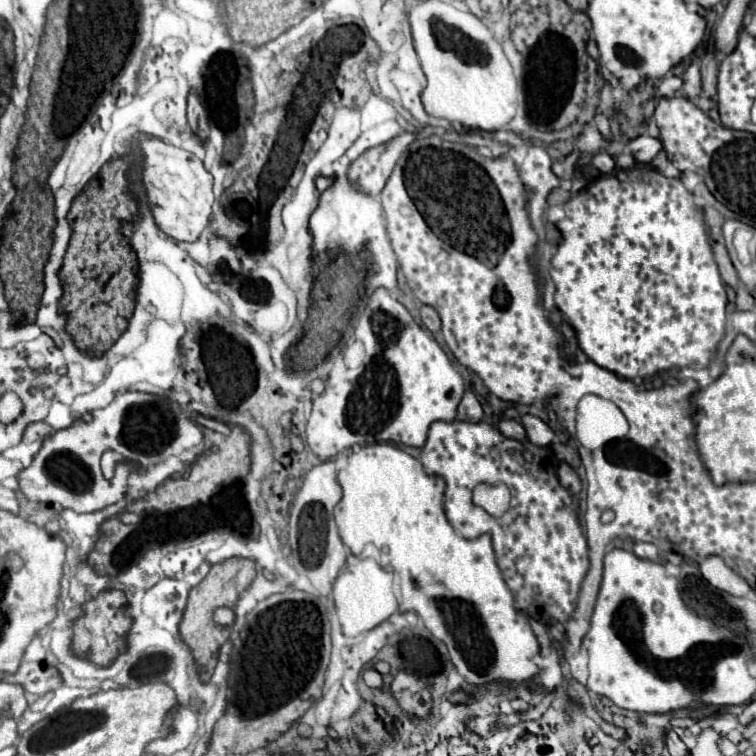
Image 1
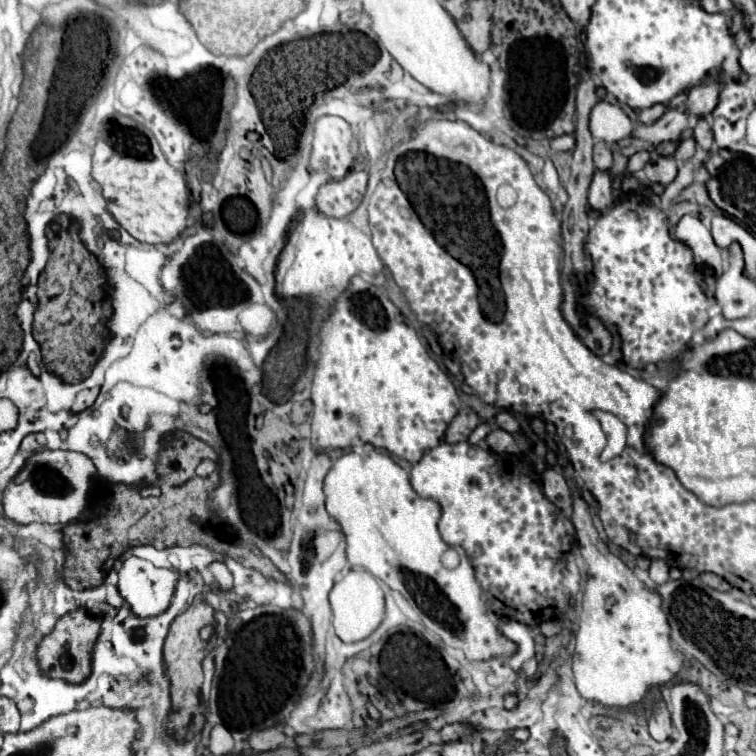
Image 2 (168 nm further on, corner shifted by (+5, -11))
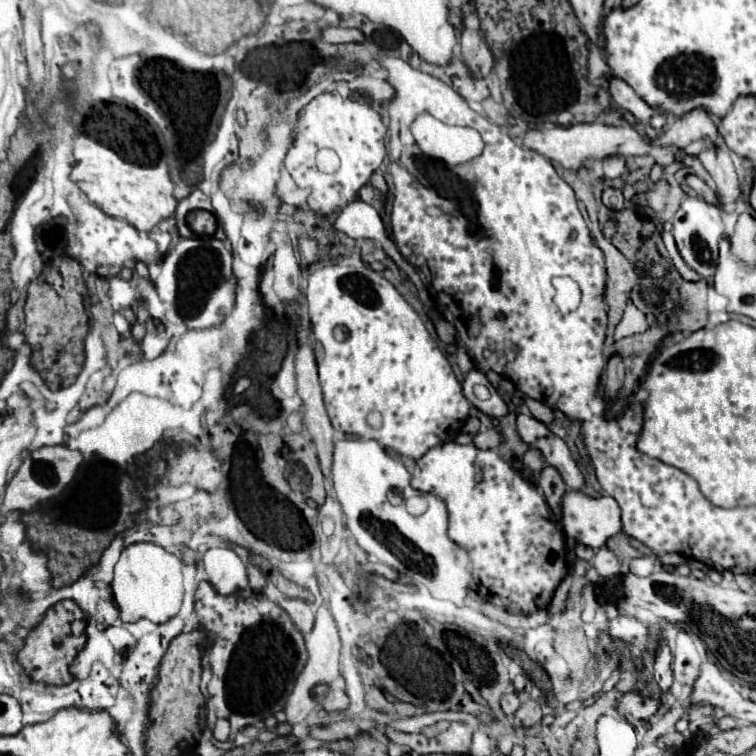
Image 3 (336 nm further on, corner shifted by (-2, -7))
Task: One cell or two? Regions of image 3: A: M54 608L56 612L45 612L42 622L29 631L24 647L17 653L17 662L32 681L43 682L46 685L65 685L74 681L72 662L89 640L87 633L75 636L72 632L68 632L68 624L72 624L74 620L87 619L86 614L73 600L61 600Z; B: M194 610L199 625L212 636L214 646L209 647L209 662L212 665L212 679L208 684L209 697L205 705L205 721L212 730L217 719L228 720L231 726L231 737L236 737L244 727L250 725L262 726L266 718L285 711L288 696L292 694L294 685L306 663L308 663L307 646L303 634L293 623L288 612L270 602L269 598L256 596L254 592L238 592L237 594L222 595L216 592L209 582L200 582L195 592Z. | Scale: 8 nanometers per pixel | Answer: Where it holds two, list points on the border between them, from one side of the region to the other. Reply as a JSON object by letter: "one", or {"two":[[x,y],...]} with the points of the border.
{"A":"one","B":"one"}

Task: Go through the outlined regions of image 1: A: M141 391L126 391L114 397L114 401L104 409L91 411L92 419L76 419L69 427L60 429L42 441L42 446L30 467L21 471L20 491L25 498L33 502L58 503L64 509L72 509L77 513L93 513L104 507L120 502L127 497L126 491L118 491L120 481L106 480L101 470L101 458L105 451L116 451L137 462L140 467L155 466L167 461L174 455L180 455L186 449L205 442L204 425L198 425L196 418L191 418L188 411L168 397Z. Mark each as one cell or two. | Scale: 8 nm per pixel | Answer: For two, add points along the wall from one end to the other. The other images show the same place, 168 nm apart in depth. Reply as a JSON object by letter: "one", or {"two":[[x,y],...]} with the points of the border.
{"A":"one"}

